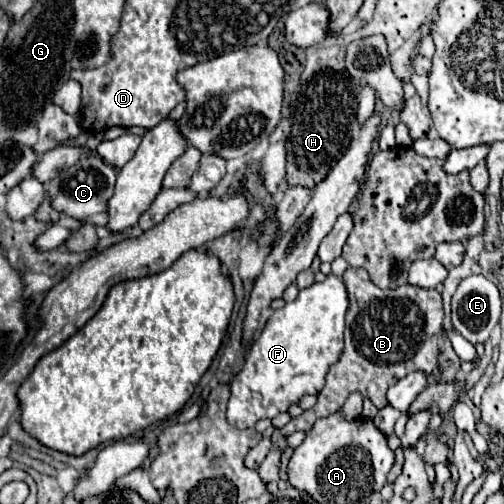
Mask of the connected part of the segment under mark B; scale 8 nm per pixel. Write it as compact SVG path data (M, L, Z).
M348 267L342 275L348 287L350 309L346 315L346 349L338 363L334 363L326 375L326 385L318 393L318 403L294 417L284 429L284 435L294 431L310 431L312 425L328 415L338 413L346 397L354 391L368 397L378 409L386 407L386 391L396 381L414 371L430 373L438 365L438 337L442 335L444 307L438 289L422 289L414 285L402 285L398 289L380 289L372 283L366 269Z

